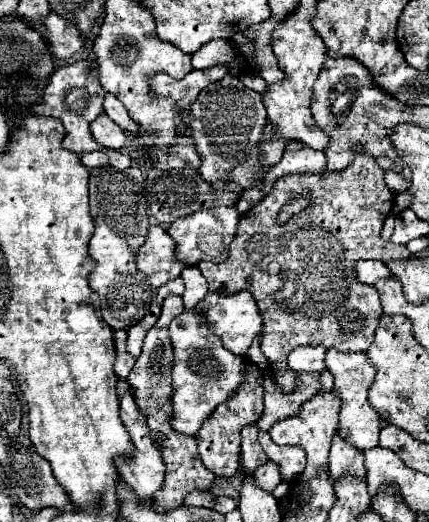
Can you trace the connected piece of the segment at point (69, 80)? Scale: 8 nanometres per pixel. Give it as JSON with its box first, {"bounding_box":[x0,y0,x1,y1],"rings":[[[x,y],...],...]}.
{"bounding_box":[28,61,132,169],"rings":[[[76,61],[72,65],[66,65],[62,69],[58,69],[48,87],[44,89],[42,97],[40,97],[40,103],[34,103],[30,109],[28,109],[28,115],[48,115],[48,117],[56,117],[64,123],[64,129],[66,129],[66,137],[62,141],[64,149],[68,151],[74,151],[74,153],[88,153],[88,151],[102,151],[108,155],[110,159],[110,165],[116,167],[116,169],[126,169],[130,167],[132,163],[132,157],[126,153],[126,151],[112,151],[108,147],[102,147],[96,143],[96,139],[92,137],[90,133],[90,123],[104,113],[104,107],[102,107],[102,101],[106,97],[106,91],[100,87],[100,81],[98,81],[98,63],[96,61]]]}

